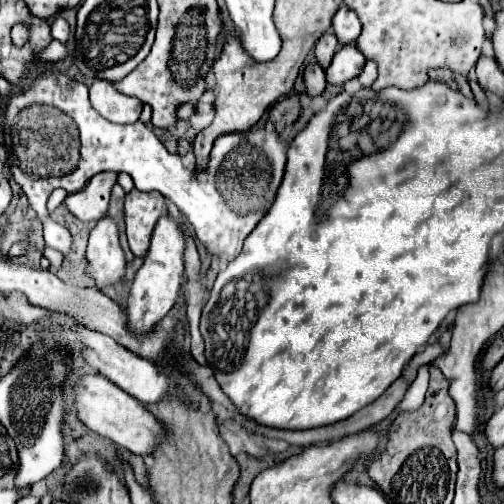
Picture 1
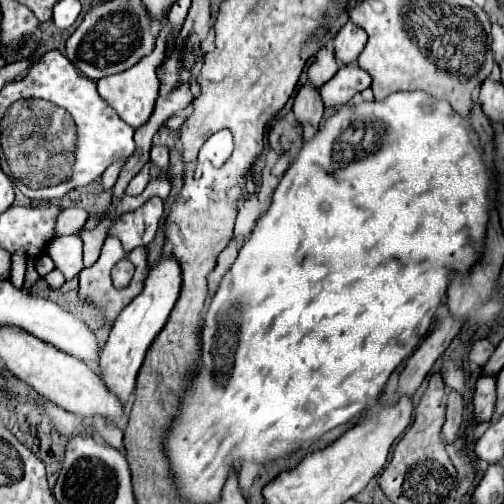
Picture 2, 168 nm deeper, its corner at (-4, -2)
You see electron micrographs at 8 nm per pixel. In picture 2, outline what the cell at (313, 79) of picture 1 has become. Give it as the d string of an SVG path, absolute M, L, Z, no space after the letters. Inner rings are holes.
M310 83L300 87L300 91L296 93L292 111L294 111L294 115L300 123L312 123L314 127L318 127L318 123L322 119L322 113L324 113L324 103L322 103L322 97L320 97L320 89L316 89Z

